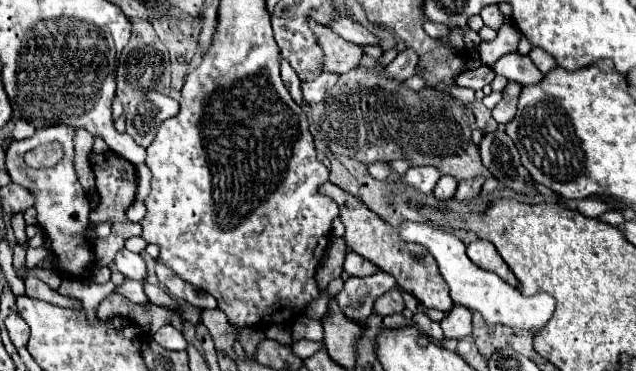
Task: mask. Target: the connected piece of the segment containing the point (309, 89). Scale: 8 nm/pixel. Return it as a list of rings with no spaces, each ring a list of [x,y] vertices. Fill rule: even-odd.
[[[322,73],[318,75],[314,81],[304,81],[302,83],[302,95],[304,101],[310,103],[322,103],[326,99],[326,91],[334,87],[338,75],[330,75],[330,73]]]

